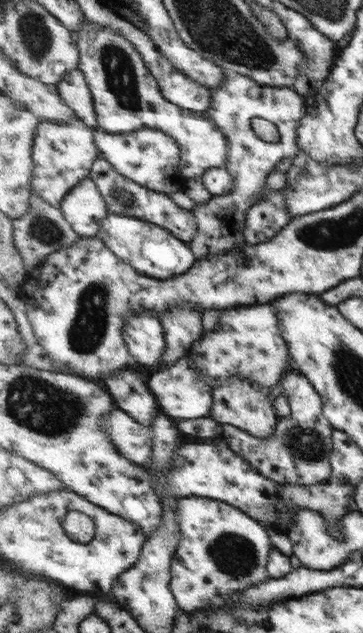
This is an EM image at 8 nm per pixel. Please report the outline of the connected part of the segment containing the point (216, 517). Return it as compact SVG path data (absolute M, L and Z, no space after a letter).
M186 497L181 499L182 542L178 545L177 557L174 558L171 586L178 604L187 612L202 608L226 594L243 591L251 586L260 585L270 580L270 554L273 553L270 542L270 528L258 524L254 516L250 518L240 508L212 498Z

